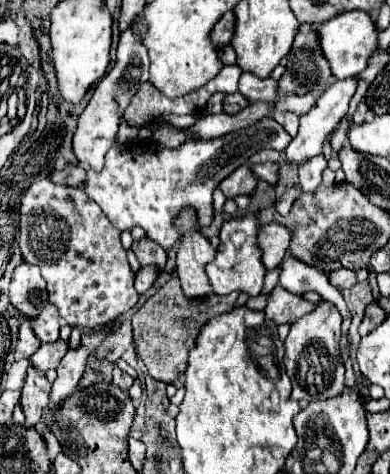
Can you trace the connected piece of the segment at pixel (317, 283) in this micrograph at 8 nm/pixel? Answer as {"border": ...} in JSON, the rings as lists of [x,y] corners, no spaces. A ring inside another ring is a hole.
{"border":[[[286,255],[282,261],[282,271],[280,271],[280,285],[296,295],[302,295],[306,291],[318,291],[324,299],[330,299],[342,313],[342,317],[350,317],[350,311],[346,307],[346,301],[342,293],[328,283],[328,277],[318,271],[316,267],[310,267],[306,263],[300,263],[292,255]]]}

